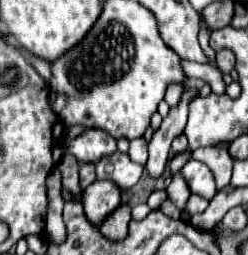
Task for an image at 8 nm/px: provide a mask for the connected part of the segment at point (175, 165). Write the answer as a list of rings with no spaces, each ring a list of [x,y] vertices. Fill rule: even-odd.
[[[186,150],[182,153],[175,155],[168,163],[168,167],[173,175],[180,172],[188,159],[191,157],[191,151]]]

